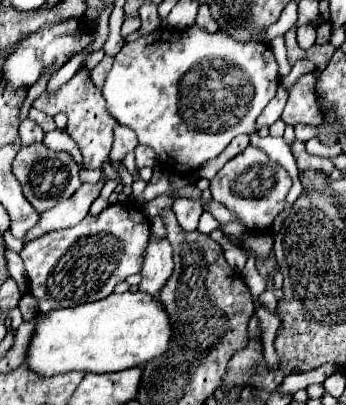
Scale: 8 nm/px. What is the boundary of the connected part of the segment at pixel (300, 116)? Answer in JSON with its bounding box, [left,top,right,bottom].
[282,73,322,125]

